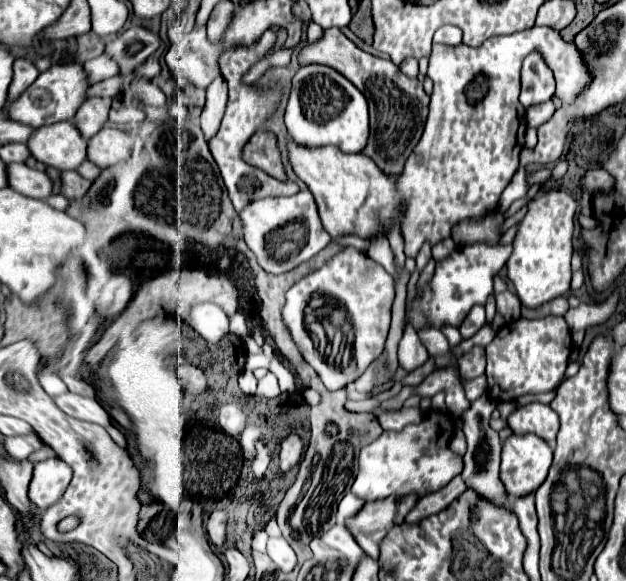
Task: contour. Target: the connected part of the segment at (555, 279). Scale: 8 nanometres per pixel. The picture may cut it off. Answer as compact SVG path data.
M564 191L538 193L530 203L524 219L518 225L512 241L512 255L506 261L508 279L520 303L528 309L536 309L570 291L570 259L572 259L572 233L578 200Z

